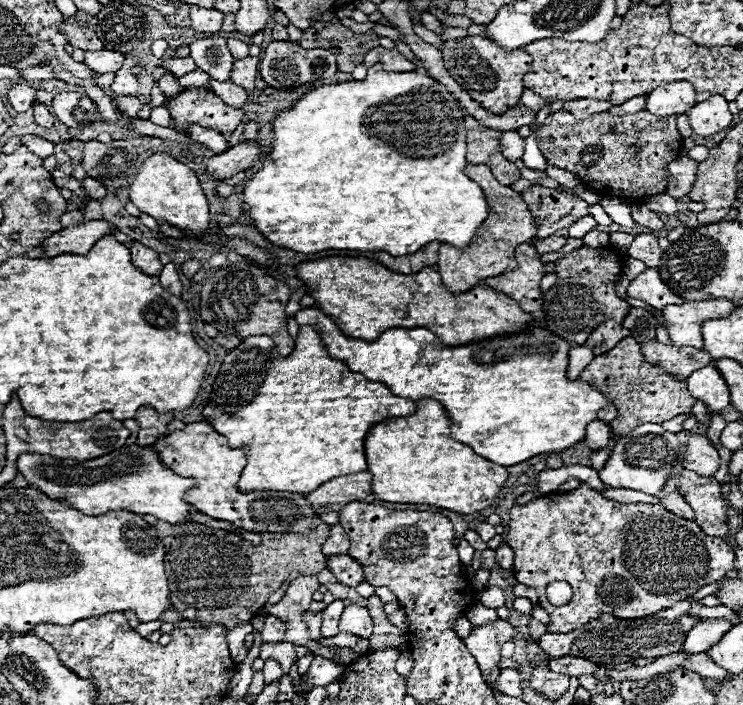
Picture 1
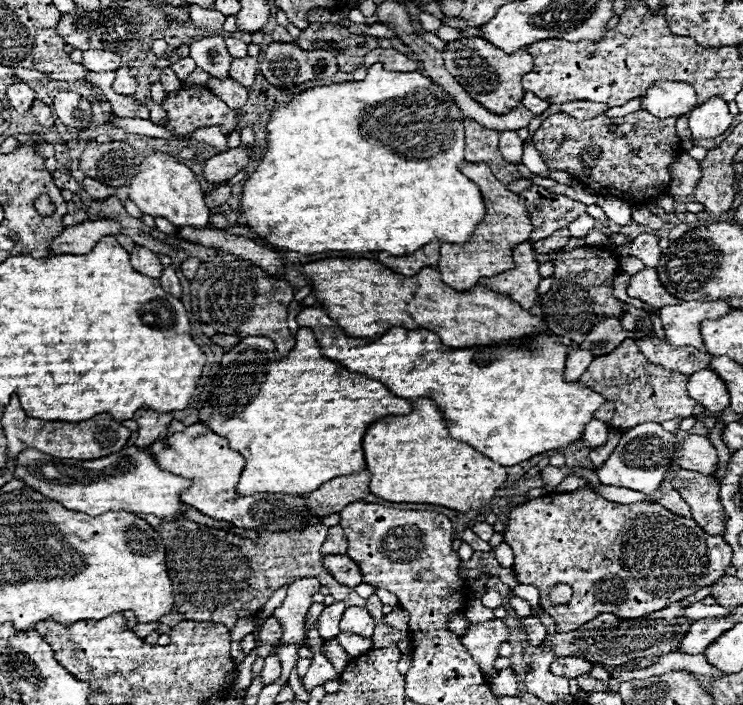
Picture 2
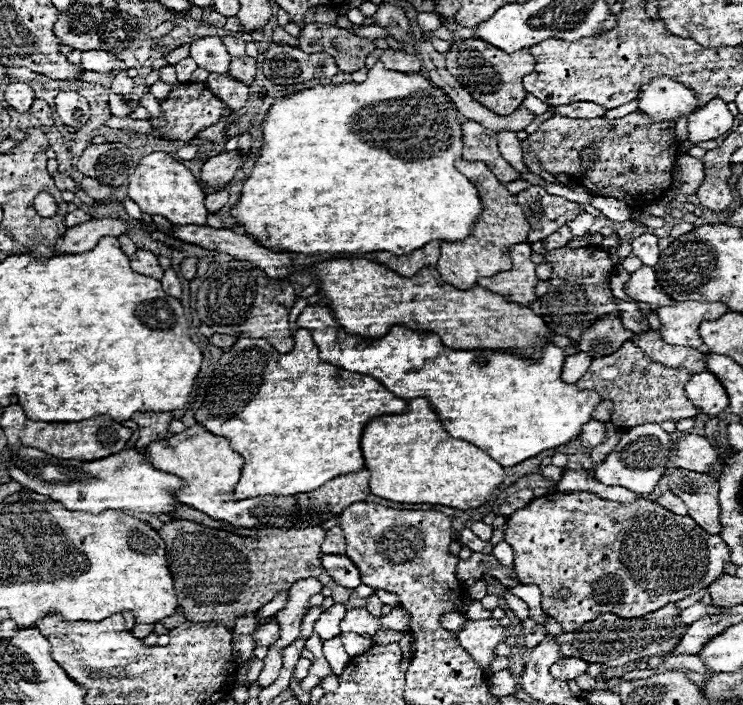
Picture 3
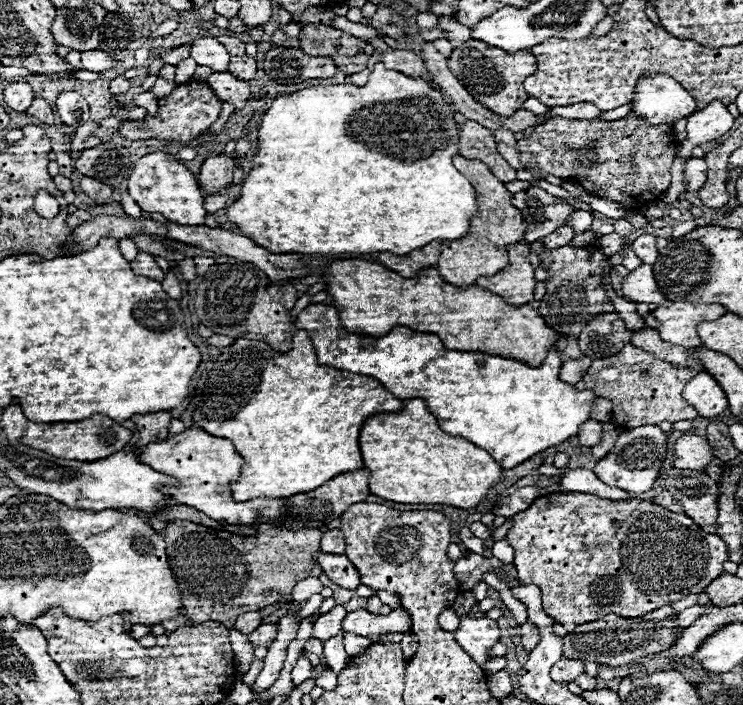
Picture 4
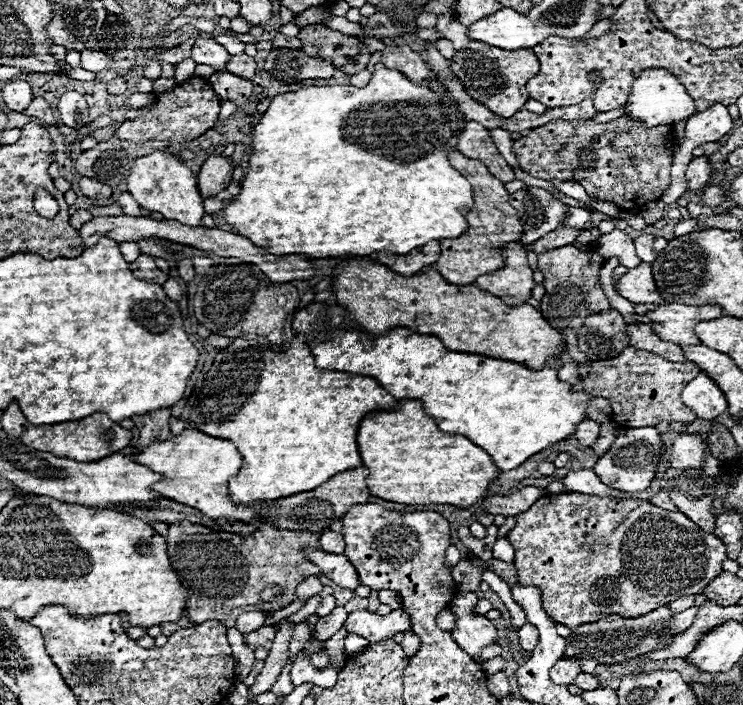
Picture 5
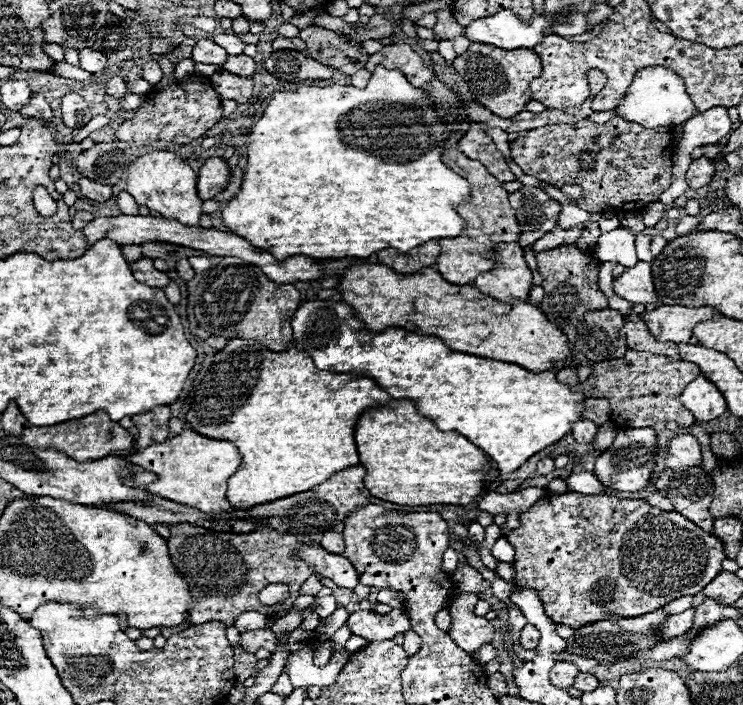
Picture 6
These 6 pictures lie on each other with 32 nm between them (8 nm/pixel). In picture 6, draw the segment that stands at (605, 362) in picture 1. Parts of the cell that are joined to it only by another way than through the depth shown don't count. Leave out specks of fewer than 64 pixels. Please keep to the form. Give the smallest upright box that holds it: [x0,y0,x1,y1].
[576,350,700,428]

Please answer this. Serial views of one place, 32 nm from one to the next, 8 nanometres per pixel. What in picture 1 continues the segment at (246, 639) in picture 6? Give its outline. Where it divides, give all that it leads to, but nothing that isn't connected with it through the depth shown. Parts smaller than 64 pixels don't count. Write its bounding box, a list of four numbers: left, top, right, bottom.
[260,616,286,642]

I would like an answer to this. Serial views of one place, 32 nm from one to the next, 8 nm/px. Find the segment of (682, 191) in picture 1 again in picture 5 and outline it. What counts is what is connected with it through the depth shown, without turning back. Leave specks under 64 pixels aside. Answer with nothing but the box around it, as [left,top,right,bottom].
[685,156,710,192]

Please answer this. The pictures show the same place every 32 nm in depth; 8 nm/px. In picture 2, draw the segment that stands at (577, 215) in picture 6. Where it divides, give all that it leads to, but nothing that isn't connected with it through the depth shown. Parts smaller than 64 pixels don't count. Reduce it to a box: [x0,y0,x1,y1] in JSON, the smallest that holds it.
[568,216,596,238]

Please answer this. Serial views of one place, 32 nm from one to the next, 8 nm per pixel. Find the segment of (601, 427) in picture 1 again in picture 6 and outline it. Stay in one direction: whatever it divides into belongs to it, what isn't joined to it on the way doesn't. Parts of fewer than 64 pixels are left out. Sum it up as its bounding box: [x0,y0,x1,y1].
[572,420,598,444]

